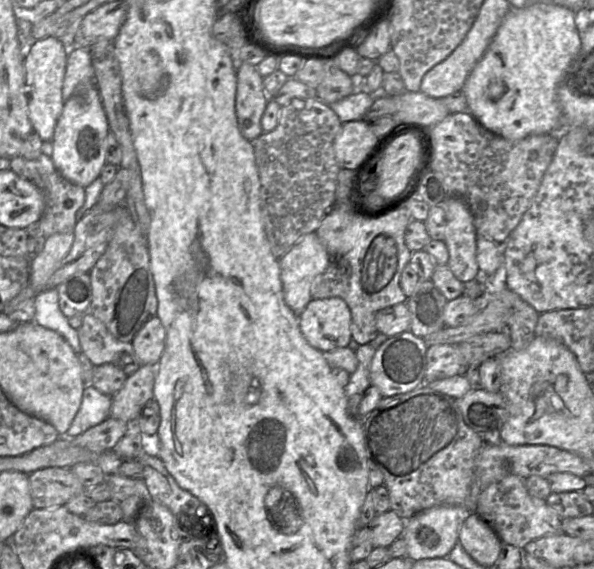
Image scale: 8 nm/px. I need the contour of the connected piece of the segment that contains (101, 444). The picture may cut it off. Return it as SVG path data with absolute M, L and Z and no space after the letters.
M109 416L100 424L69 439L75 445L95 453L102 453L112 450L117 442L126 435L128 429L128 423Z

